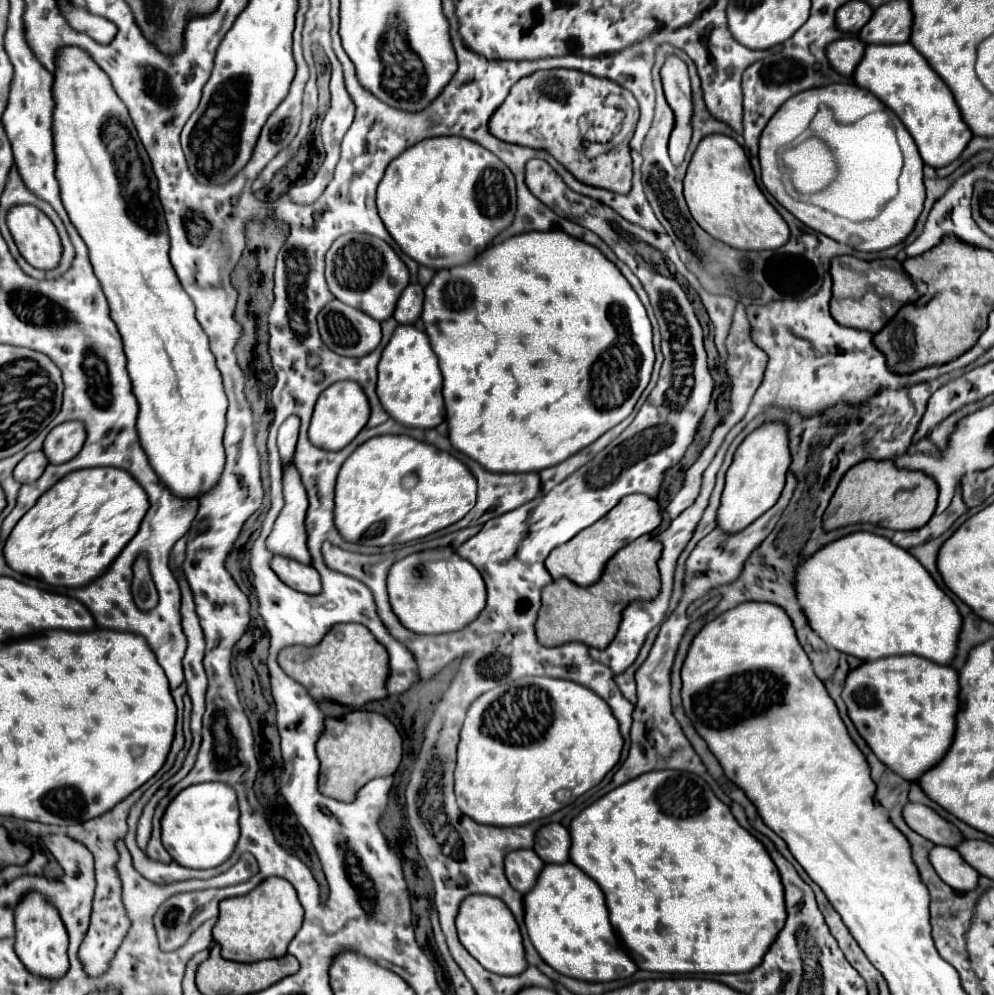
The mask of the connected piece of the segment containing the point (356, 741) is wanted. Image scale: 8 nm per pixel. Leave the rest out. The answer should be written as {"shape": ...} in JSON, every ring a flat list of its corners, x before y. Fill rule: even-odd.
{"shape":[[352,711,342,719,326,719,326,729,316,743,320,759,320,793,336,801,354,801,358,791,376,777,392,777,402,761,402,737,378,713]]}

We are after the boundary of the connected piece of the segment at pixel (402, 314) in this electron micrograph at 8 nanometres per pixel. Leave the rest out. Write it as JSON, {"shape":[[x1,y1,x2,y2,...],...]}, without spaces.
{"shape":[[408,285,402,291,402,297,398,299,394,319,400,325,414,325,420,319,422,313,422,303,424,303,424,289,422,285]]}

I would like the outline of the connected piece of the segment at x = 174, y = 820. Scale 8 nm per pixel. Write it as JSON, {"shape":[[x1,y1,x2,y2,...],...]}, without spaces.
{"shape":[[198,783,178,793,162,817,162,843,184,867,210,869,224,863,240,837,240,813,236,791,226,783]]}

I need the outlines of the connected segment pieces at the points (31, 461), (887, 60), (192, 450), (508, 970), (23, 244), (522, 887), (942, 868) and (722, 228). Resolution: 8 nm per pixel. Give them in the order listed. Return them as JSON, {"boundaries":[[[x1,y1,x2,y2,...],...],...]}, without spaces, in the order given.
{"boundaries":[[[36,451,36,453,28,453,14,469,14,479,18,483,34,483,46,469,48,465,48,459,42,451]],[[910,43,868,45,864,59,854,71,854,81,858,87,872,91,900,117,900,121,914,137,924,163,934,169,956,161,972,139,972,133,962,121,960,109,950,89]],[[62,47,56,51,52,97,56,103,52,131,60,197,72,225,90,251,94,275,102,283,110,317,116,321,124,341,126,367,140,405,136,429,142,449,160,483,172,495,180,499,202,497,216,485,224,469,222,433,226,425,226,393,214,355,208,349,208,337,194,317,194,303,182,289,168,257,168,227,150,157,130,119,128,107,114,91,110,77,94,63,86,49]],[[486,895,466,897,456,917,456,929,458,929,460,943,466,947,466,951,490,973,512,977,526,971,528,961,524,953,520,927,514,915,510,913,510,909,496,897,486,897]],[[14,205,6,217,8,229,26,261,38,269,52,269,62,255,54,223,34,205]],[[518,849,506,855,506,877,510,885,526,895,538,881,538,873,544,867,544,861,532,849]],[[934,847,930,851,930,863,938,871,940,879,956,891,972,891,978,887,978,871,966,865,962,855,952,847]],[[712,133,698,143,684,177,684,197,696,223,708,235,730,247,744,251,778,249,790,237,786,221,756,185,754,171,742,145,728,135]]]}

